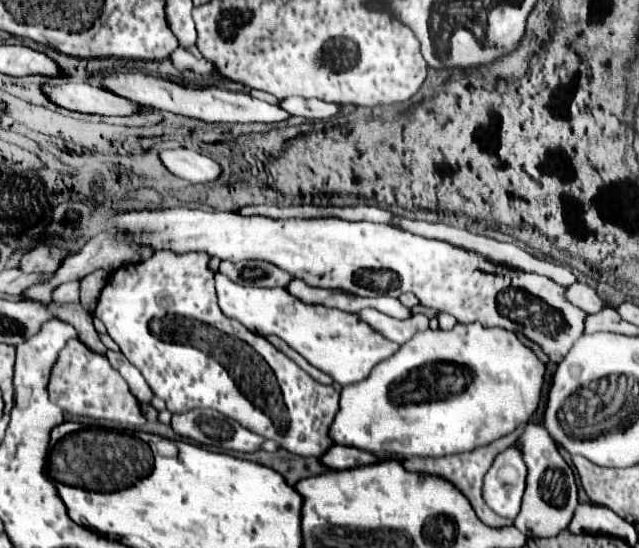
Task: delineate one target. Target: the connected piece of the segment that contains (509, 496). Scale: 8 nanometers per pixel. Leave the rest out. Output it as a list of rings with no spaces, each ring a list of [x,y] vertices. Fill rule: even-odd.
[[[519,441],[499,453],[485,475],[483,499],[501,517],[515,519],[526,487],[527,467],[521,459]]]

